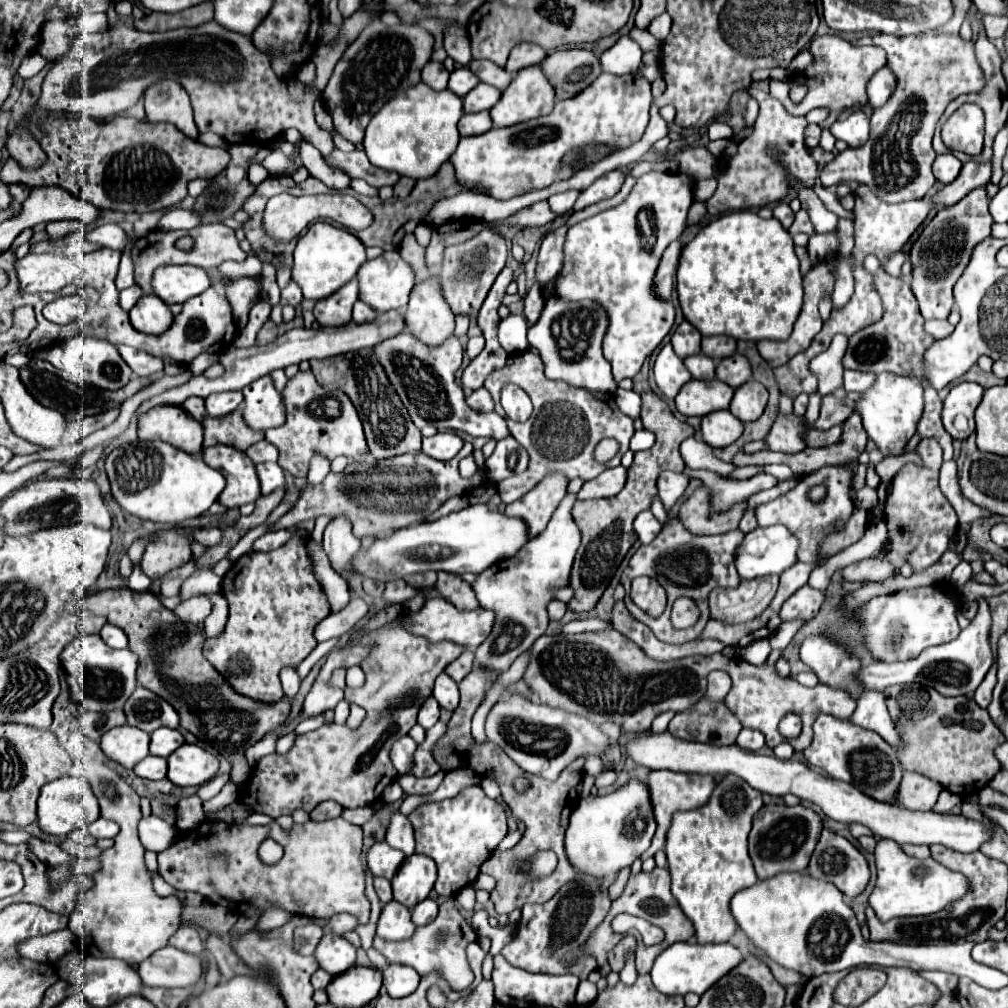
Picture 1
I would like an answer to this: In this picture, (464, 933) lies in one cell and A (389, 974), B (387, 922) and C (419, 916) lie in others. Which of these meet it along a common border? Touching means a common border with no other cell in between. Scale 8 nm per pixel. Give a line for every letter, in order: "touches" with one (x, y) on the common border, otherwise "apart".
A: touches (406, 965)
B: touches (396, 940)
C: touches (431, 921)

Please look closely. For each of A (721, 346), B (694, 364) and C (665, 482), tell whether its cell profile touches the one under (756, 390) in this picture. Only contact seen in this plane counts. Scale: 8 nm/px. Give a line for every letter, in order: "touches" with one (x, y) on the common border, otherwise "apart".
A: apart
B: apart
C: apart

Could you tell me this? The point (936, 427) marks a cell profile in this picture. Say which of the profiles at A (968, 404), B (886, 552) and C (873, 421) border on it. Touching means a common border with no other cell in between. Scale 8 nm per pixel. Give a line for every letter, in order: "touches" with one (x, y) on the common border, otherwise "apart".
A: touches (943, 423)
B: touches (938, 443)
C: touches (923, 407)

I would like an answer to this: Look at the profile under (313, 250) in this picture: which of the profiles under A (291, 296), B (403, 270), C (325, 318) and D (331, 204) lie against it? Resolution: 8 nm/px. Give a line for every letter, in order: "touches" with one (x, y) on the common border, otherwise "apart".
A: touches (298, 286)
B: touches (359, 268)
C: touches (337, 289)
D: touches (330, 222)

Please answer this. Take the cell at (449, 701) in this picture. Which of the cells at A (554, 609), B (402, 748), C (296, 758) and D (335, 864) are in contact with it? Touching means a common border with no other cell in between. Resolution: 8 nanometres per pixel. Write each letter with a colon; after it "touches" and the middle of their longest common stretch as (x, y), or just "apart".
A: apart
B: apart
C: touches (434, 683)
D: apart

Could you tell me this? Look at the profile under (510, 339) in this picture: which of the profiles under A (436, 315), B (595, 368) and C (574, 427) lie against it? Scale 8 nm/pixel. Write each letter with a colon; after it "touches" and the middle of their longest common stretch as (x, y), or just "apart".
A: apart
B: touches (526, 334)
C: touches (518, 352)

